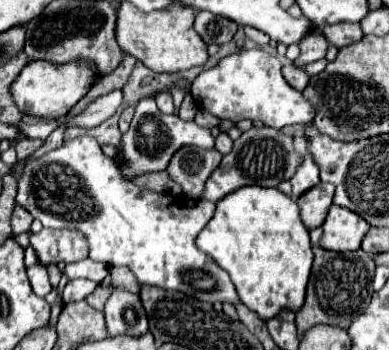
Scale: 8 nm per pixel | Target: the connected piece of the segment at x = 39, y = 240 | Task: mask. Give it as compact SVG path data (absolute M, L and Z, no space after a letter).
M42 229L30 237L42 265L46 263L74 263L88 257L88 239L78 229Z

